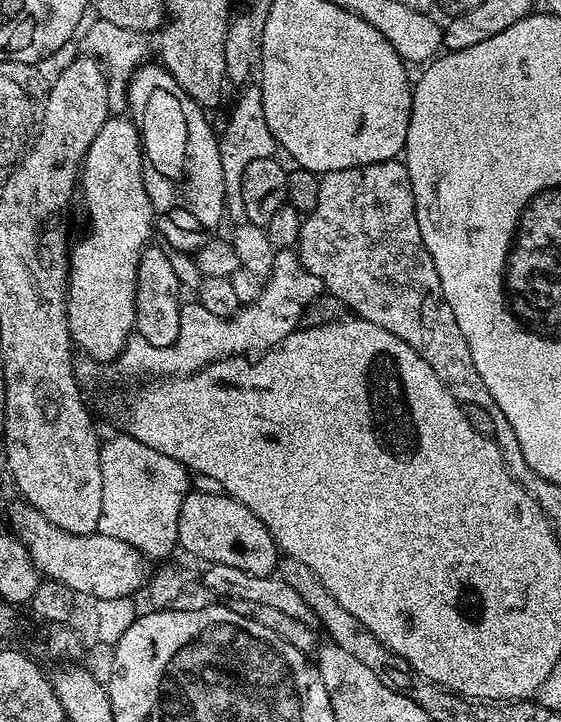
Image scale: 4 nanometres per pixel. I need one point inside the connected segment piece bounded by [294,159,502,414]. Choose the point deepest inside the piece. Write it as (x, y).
(363, 241)

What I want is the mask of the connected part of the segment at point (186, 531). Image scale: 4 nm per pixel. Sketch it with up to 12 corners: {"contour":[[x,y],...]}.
{"contour":[[189,491],[179,547],[208,564],[270,576],[278,545],[224,492]]}

